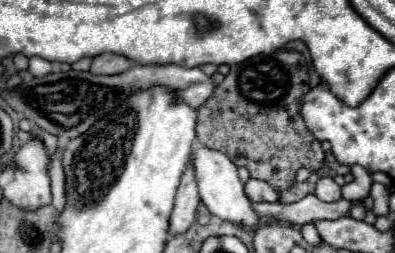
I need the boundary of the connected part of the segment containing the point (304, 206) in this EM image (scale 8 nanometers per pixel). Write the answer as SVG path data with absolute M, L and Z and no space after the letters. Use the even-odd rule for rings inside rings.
M314 194L298 200L296 204L254 204L254 210L264 220L280 220L286 224L308 224L316 220L336 220L348 216L352 208L350 200L336 200L336 202L322 202Z

